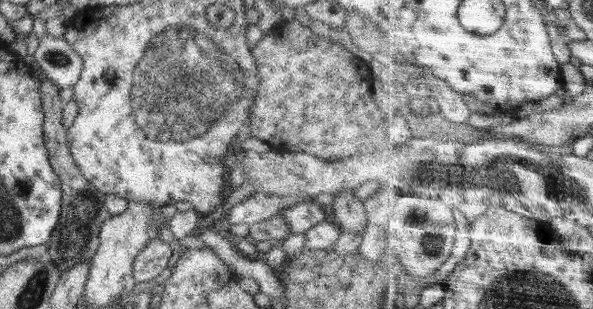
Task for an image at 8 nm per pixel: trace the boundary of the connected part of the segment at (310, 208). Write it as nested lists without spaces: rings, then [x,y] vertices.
[[[306,200],[289,207],[283,212],[282,218],[289,226],[292,235],[307,233],[317,223],[330,218],[329,210],[319,206],[314,200]]]

